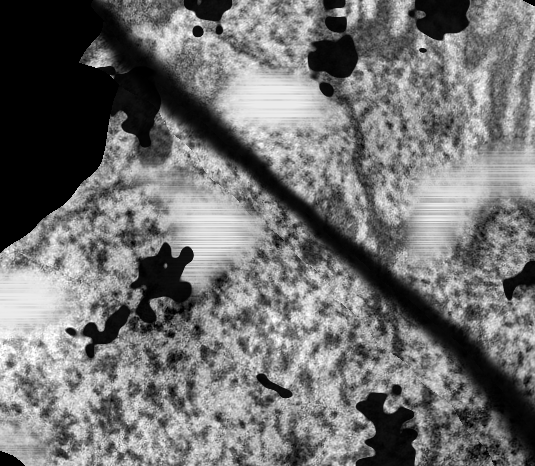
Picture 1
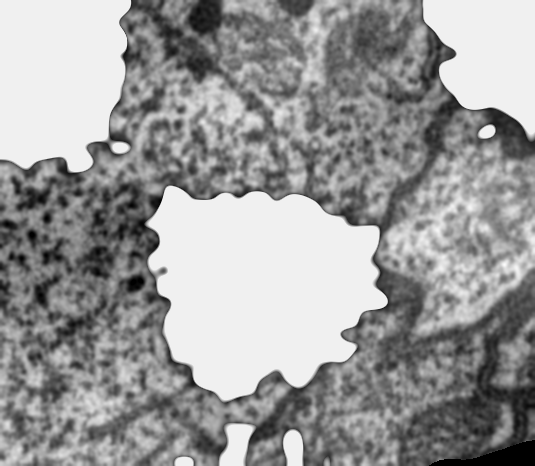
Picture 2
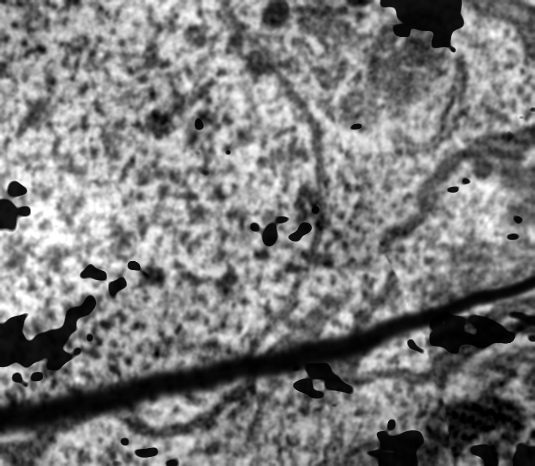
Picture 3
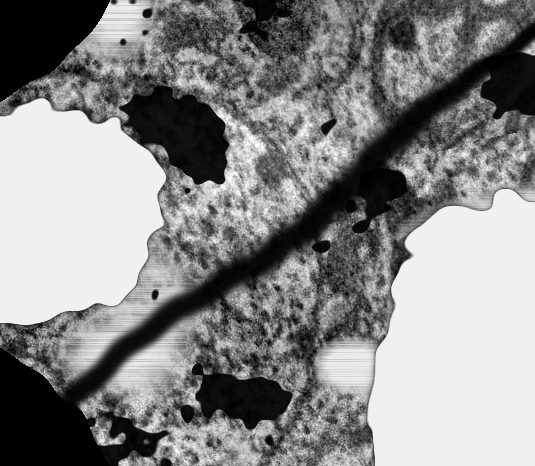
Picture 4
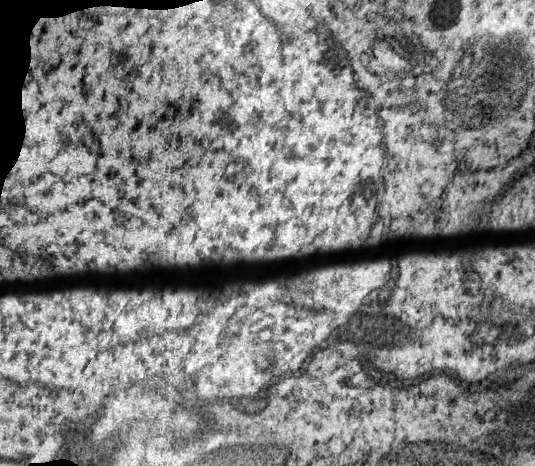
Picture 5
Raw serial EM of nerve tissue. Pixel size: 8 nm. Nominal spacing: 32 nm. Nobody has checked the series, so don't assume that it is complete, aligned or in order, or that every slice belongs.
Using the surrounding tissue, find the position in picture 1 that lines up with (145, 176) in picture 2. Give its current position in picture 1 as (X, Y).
(235, 297)

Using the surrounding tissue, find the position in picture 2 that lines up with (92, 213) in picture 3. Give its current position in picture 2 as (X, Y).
(63, 240)

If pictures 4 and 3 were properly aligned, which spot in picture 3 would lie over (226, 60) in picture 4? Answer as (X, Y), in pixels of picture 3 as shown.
(331, 62)

